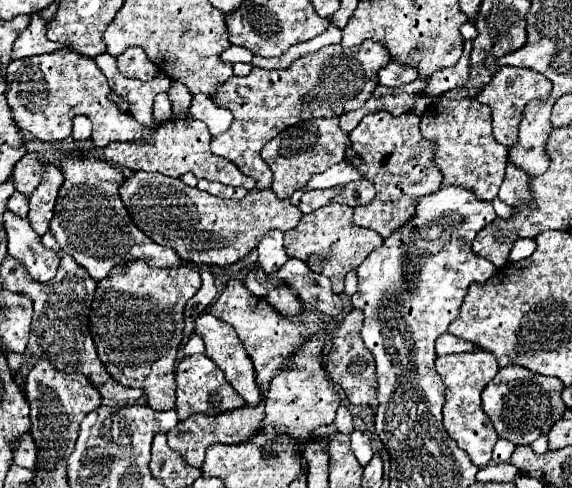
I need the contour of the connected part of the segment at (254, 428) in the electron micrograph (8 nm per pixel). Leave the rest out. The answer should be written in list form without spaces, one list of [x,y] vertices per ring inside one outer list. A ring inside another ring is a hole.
[[[263,401],[257,407],[249,407],[245,405],[241,411],[227,411],[227,415],[191,415],[187,421],[177,423],[177,427],[173,431],[167,433],[169,437],[169,447],[173,447],[173,451],[181,453],[183,459],[191,465],[201,469],[203,459],[205,459],[205,451],[207,447],[211,447],[213,443],[227,443],[227,445],[237,445],[243,441],[249,441],[253,435],[257,435],[261,431],[261,423],[265,419],[265,411],[263,411]]]

